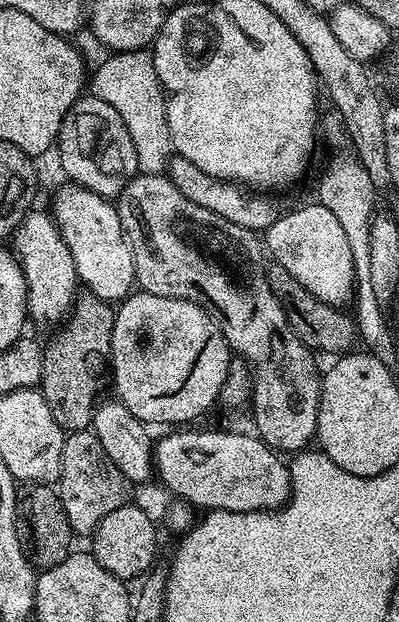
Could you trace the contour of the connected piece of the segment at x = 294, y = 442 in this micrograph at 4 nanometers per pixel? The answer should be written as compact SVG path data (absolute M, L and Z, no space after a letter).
M166 174L134 176L116 197L116 207L122 232L132 250L137 287L148 294L200 305L218 321L224 338L230 343L231 353L249 363L254 373L253 431L258 439L279 454L297 454L309 449L318 434L323 373L320 368L318 372L315 353L306 347L296 330L292 330L288 314L284 314L284 306L280 306L272 290L263 241L244 226L236 226L236 222L228 222L228 218L220 218L220 214L196 206L196 202L188 202Z

